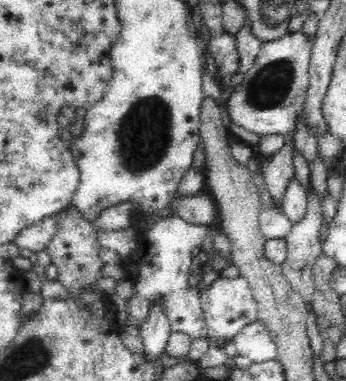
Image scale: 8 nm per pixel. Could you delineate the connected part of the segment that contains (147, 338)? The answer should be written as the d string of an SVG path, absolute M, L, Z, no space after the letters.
M159 301L150 306L149 316L139 328L146 354L157 359L165 355L165 345L172 330L169 318Z

